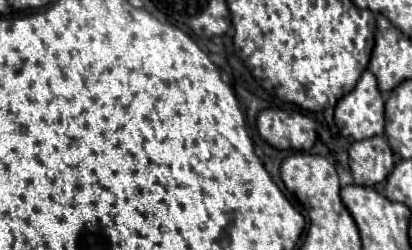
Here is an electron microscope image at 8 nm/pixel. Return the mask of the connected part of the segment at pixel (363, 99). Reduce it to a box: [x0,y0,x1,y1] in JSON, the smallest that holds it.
[335,70,385,140]

